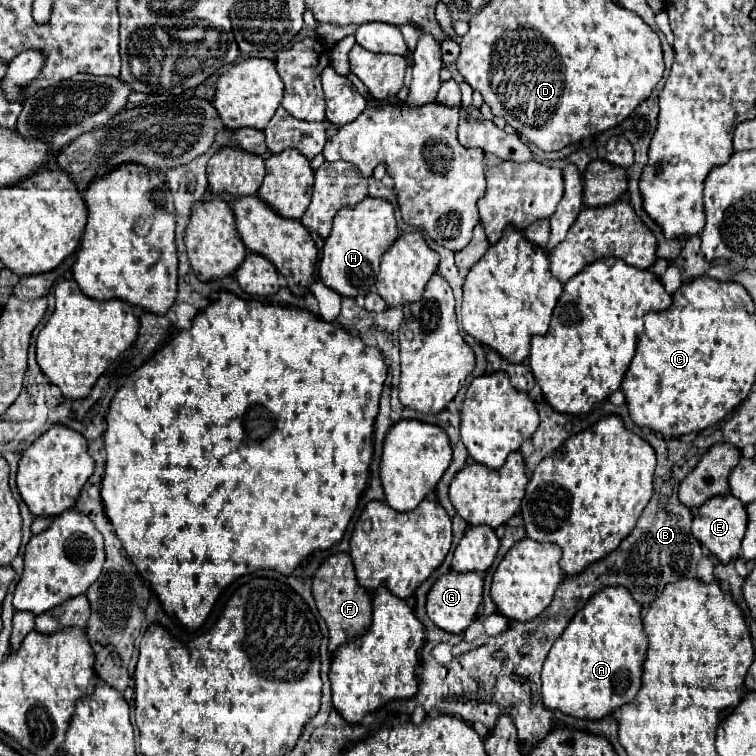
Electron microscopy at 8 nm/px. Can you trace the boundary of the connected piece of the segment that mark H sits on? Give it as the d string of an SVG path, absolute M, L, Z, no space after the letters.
M367 196L361 204L339 210L333 220L333 230L325 240L323 256L319 262L321 282L341 296L355 298L359 294L369 294L379 274L379 260L397 236L399 228L395 220L395 210L385 198Z

